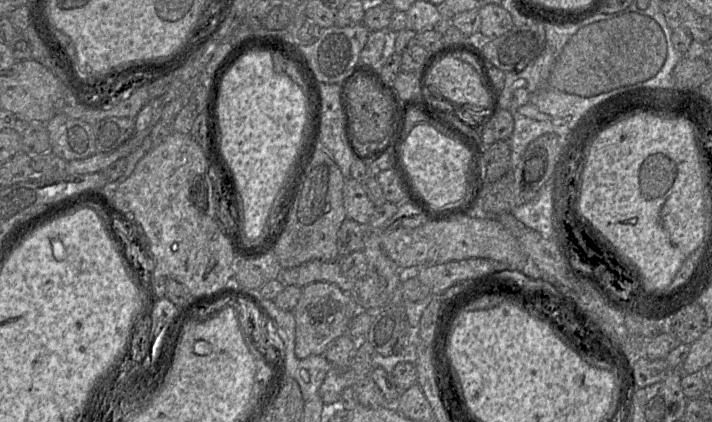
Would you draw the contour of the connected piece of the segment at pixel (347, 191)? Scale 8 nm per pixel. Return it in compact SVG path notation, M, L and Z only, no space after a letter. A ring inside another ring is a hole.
M346 178L343 187L343 202L347 218L351 218L362 226L368 226L375 206L368 198L363 182Z

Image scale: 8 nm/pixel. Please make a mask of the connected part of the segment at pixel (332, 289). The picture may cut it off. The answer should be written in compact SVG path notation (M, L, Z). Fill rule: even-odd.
M314 282L302 288L301 297L293 310L296 322L295 355L304 359L311 355L324 355L329 344L348 333L359 307L351 295L330 282Z

